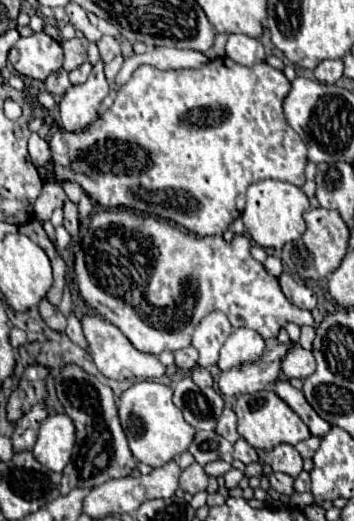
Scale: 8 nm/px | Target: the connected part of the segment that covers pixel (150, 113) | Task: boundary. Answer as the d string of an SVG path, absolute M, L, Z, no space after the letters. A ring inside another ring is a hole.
M214 58L210 60L206 66L198 68L198 70L158 70L154 66L140 66L134 70L132 78L118 90L112 108L102 114L96 122L92 122L86 130L82 132L60 132L56 130L50 138L50 148L52 148L52 158L56 162L54 174L56 180L74 180L78 182L86 194L96 200L98 204L102 204L104 208L114 208L114 206L128 206L132 210L144 212L144 214L154 214L160 218L168 218L180 226L184 226L186 230L198 234L198 236L214 236L214 234L224 234L232 220L236 220L242 210L244 210L244 196L250 184L264 180L264 178L274 178L280 176L282 182L290 182L294 186L304 186L306 178L304 178L304 166L306 166L306 146L300 140L300 136L288 126L288 122L284 120L282 114L282 102L286 98L286 94L290 92L290 82L284 76L284 72L272 68L270 64L262 62L256 64L252 68L240 66L232 60L224 60L224 58Z

